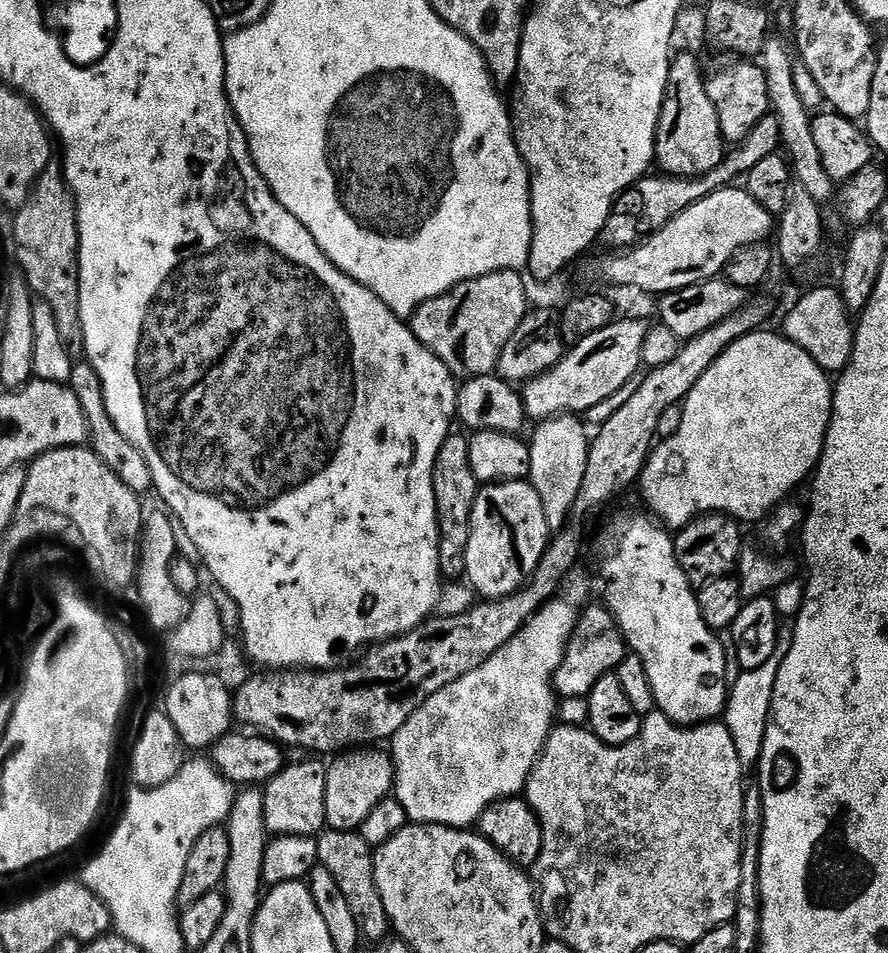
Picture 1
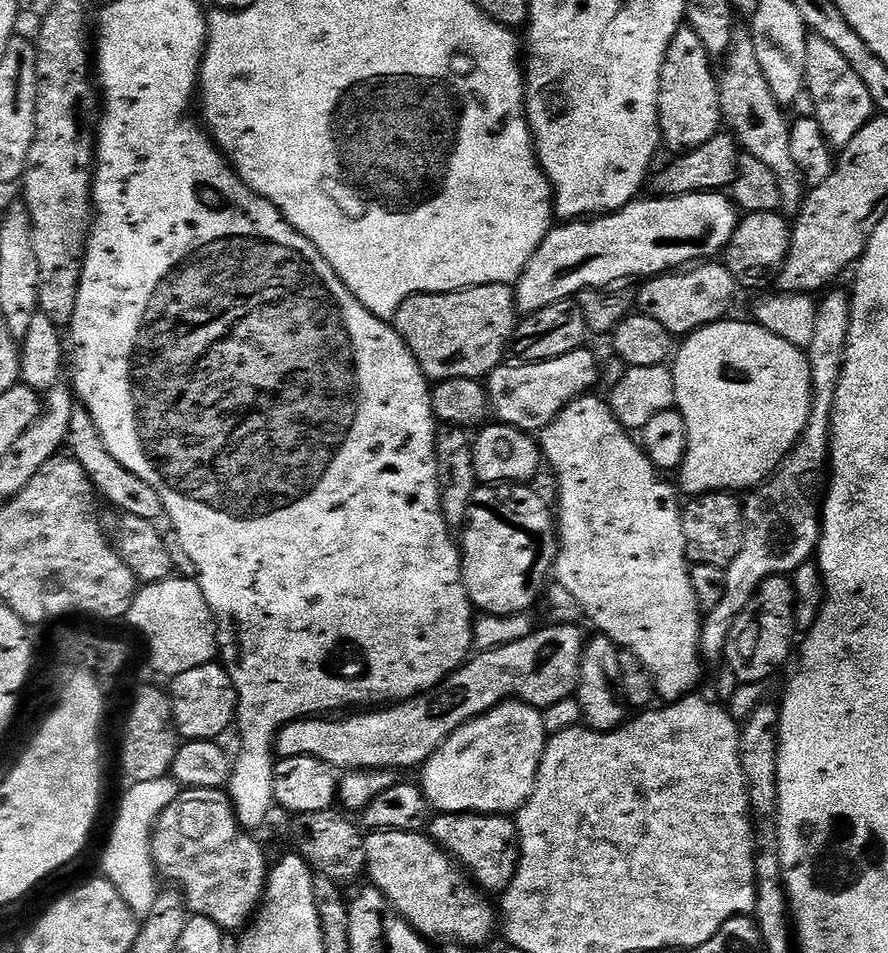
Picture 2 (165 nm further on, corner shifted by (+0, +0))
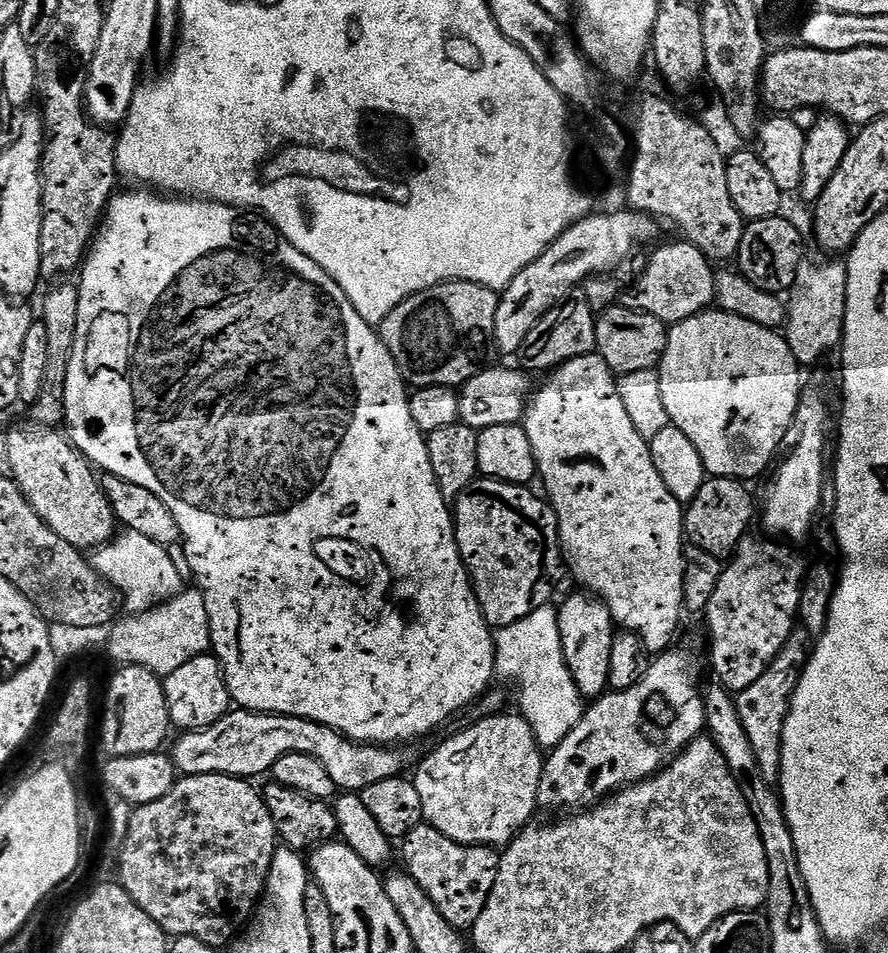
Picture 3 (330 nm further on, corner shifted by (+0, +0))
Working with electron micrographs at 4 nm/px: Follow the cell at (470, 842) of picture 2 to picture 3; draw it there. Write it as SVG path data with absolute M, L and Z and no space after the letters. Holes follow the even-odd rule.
M421 822L402 837L404 844L403 867L426 890L426 894L438 906L438 914L450 922L450 926L461 930L471 930L478 922L478 914L494 890L498 878L501 853L496 848L484 848L473 844L459 844L446 838L434 826Z

